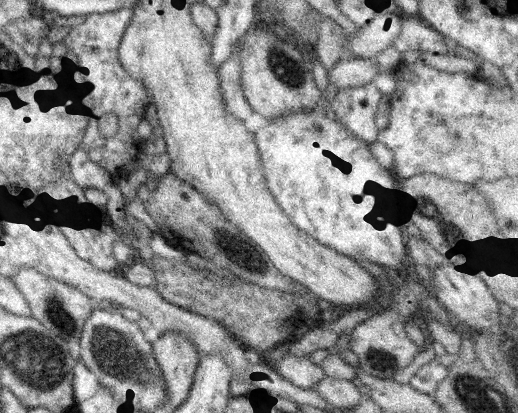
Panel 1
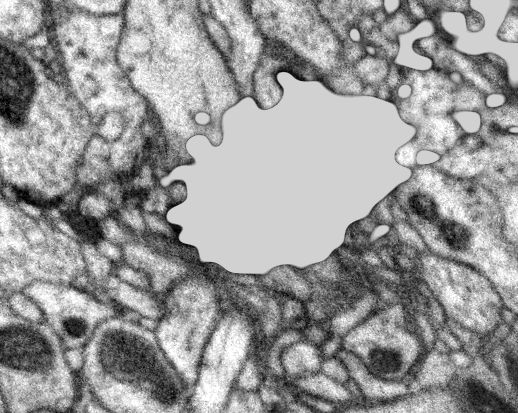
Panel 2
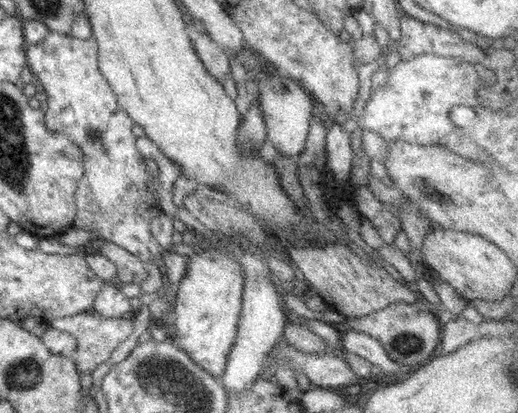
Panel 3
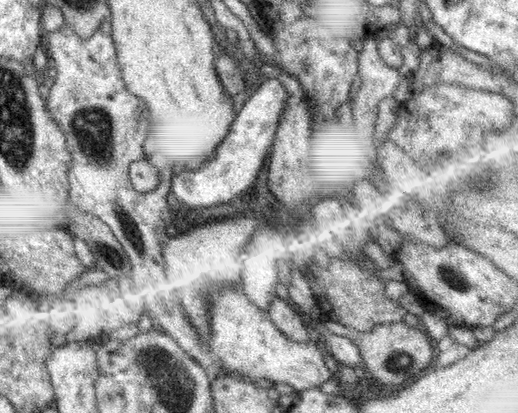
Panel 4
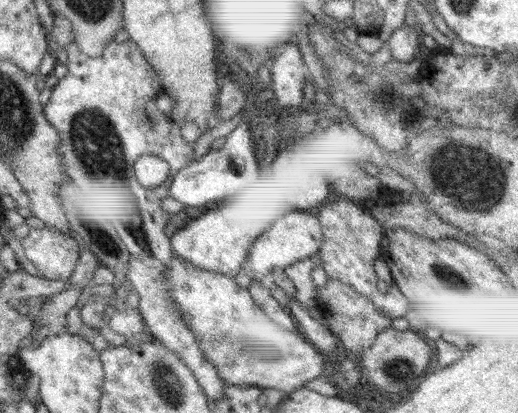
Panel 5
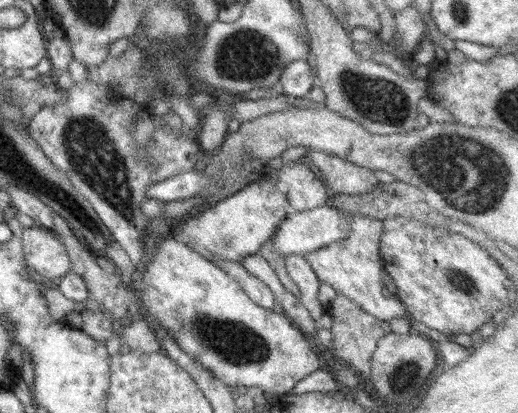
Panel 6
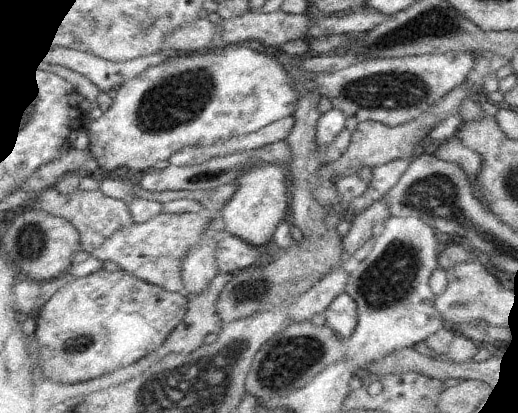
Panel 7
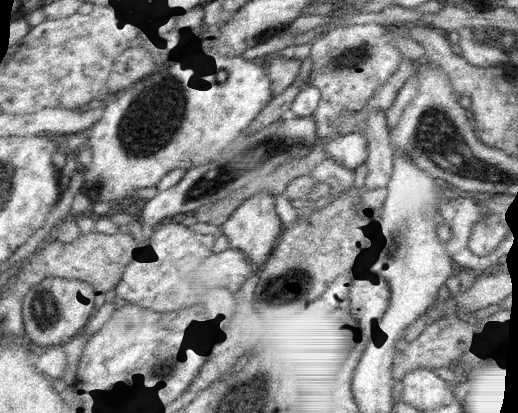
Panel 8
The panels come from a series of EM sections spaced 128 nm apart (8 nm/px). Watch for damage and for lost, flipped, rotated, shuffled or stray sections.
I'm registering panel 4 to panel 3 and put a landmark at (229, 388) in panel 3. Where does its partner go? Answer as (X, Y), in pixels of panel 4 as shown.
(212, 381)

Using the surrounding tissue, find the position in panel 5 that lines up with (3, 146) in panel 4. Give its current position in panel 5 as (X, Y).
(9, 144)

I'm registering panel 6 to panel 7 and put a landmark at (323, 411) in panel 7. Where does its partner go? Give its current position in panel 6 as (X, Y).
(397, 43)

